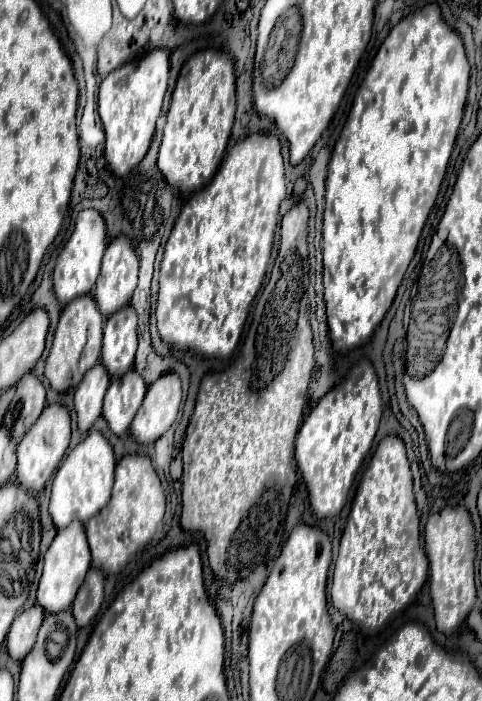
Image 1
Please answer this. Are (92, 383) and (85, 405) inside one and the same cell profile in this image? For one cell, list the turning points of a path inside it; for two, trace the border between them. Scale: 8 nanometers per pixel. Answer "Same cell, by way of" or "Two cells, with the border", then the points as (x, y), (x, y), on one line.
Same cell, by way of (84, 403)

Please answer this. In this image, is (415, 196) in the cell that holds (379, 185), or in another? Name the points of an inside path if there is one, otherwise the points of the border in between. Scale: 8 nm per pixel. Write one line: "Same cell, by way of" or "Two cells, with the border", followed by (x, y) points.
Same cell, by way of (402, 172)

